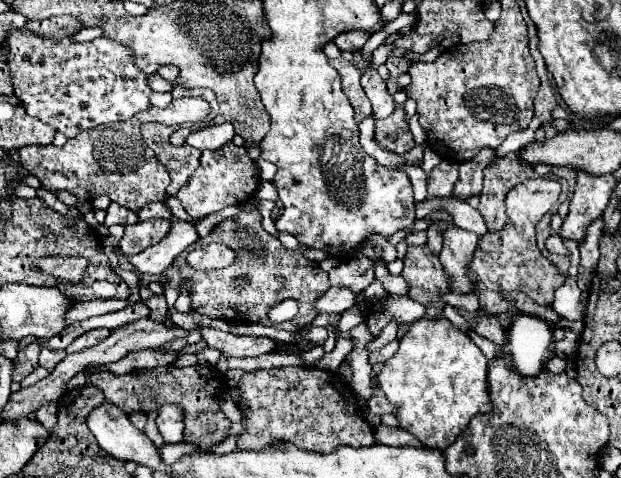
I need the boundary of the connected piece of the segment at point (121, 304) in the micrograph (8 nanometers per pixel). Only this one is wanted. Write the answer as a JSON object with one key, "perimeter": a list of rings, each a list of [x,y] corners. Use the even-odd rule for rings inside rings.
{"perimeter":[[[92,300],[92,302],[78,302],[74,304],[74,308],[66,314],[68,325],[78,320],[84,320],[100,314],[108,314],[108,312],[118,312],[122,308],[126,308],[128,304],[132,304],[130,300]]]}

